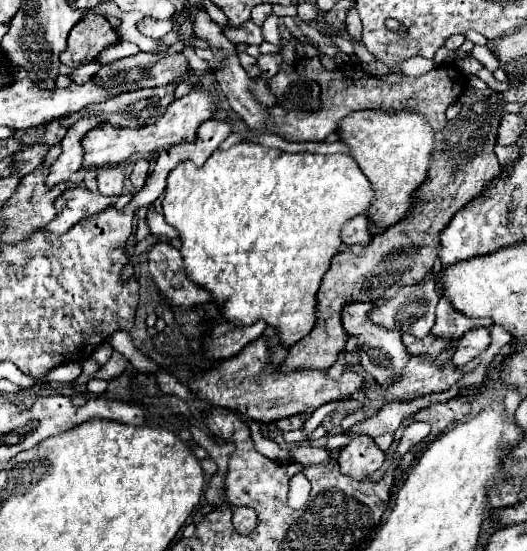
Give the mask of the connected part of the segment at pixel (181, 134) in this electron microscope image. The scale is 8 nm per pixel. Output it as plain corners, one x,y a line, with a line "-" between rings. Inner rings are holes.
197,86
191,94
181,96
173,100
165,114
151,126
137,126
137,128
119,128
113,124
101,124
95,130
83,138
83,148
85,148
85,158
83,166
109,166
109,164
119,164
125,162
131,154
149,154
157,150
165,150
171,146
177,146
181,142
195,142
197,140
197,128
213,116
215,110
215,94
209,92
203,86

